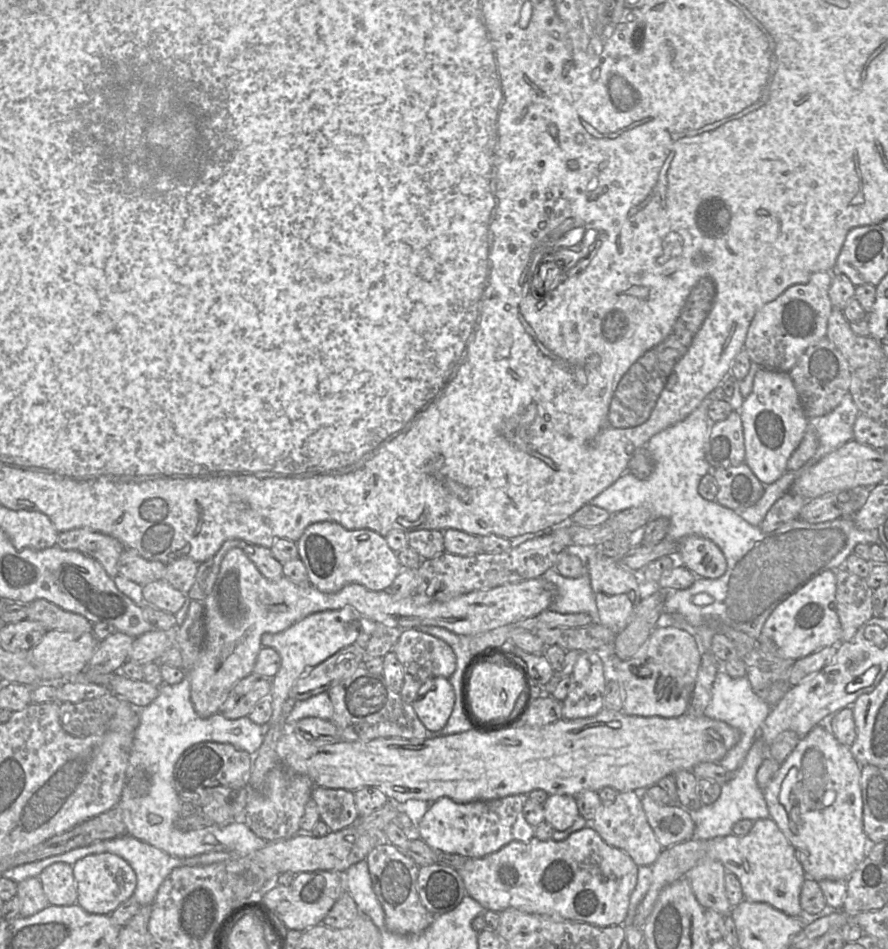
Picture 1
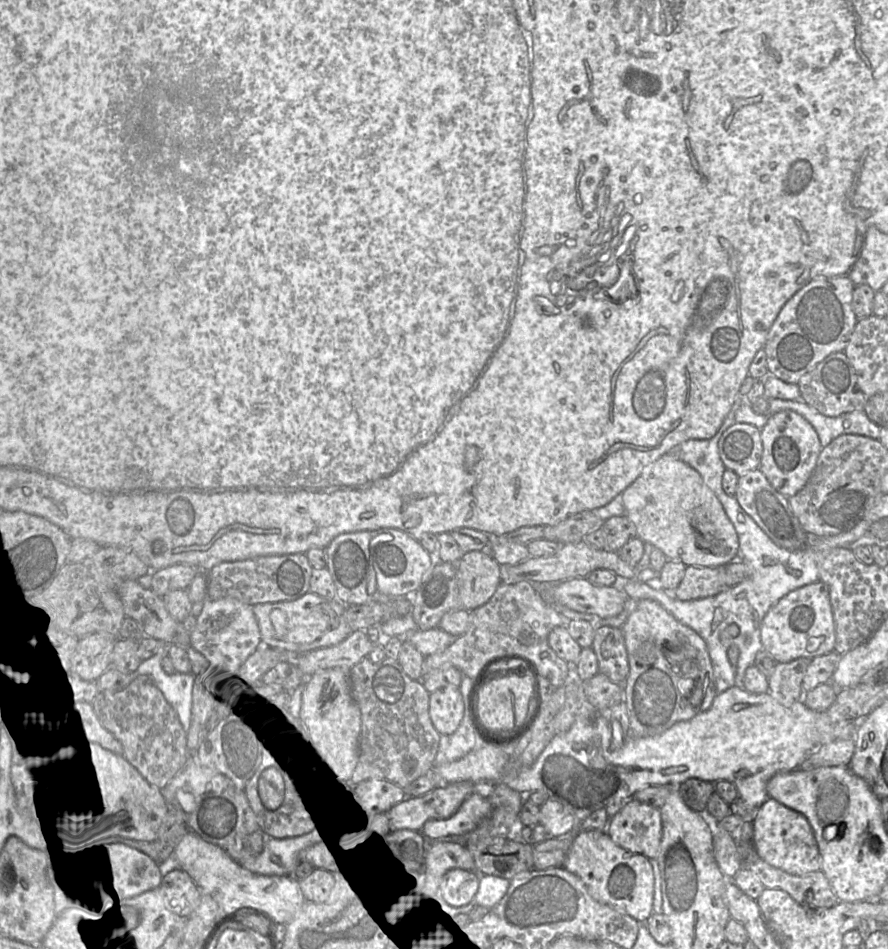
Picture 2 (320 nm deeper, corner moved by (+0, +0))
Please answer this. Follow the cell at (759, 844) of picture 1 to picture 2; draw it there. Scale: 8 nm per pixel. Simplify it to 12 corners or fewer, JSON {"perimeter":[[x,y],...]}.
{"perimeter":[[775,799],[754,811],[752,844],[786,873],[821,869],[809,821]]}

